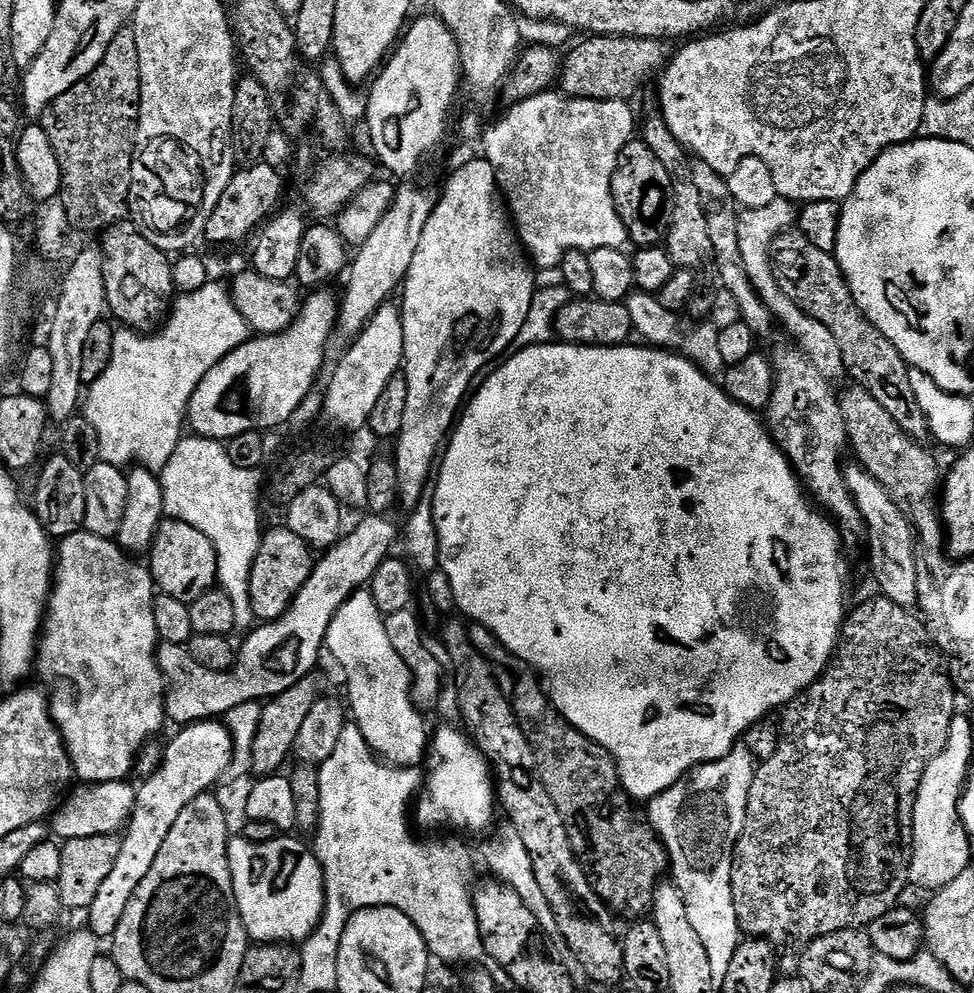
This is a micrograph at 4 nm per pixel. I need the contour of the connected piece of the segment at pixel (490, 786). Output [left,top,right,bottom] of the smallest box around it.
[414,726,498,832]

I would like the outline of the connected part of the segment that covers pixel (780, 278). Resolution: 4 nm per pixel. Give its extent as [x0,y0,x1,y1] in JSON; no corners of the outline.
[772,230,929,442]

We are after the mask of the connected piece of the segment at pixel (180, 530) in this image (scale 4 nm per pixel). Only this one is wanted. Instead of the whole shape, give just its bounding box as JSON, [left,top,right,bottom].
[146,520,218,605]

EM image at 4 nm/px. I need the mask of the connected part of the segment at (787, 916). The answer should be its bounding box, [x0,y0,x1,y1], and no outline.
[731,594,958,950]

